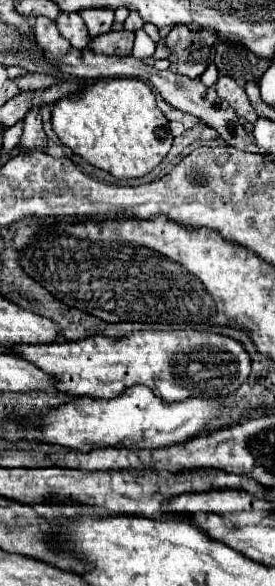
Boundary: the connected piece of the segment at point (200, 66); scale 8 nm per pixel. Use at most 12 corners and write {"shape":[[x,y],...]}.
{"shape":[[175,25],[169,71],[199,77],[217,43],[213,29]]}

